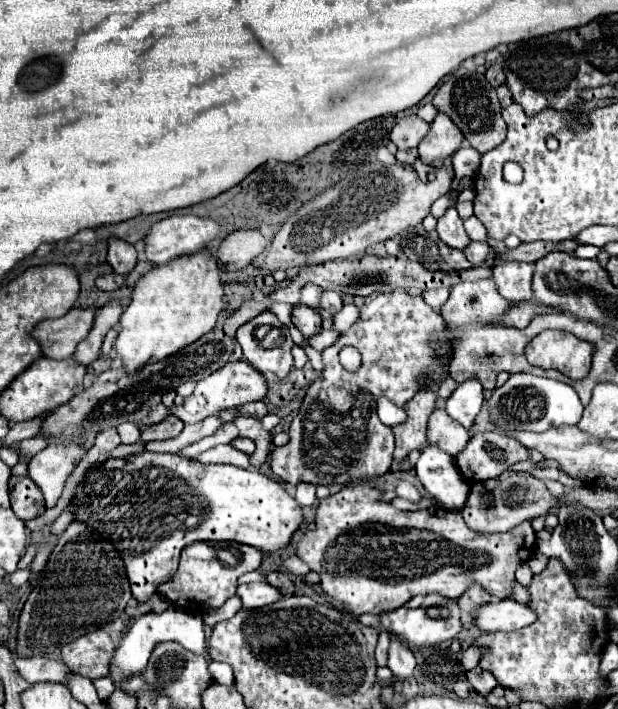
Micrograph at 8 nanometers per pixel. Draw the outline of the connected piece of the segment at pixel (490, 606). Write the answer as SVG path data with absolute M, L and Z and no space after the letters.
M496 600L476 608L472 616L472 624L480 632L512 632L520 630L536 620L536 614L528 610L528 606L518 604L516 600Z

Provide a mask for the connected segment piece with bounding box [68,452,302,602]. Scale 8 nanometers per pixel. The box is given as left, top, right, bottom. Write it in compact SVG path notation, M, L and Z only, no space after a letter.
M154 452L132 454L128 460L110 458L96 466L90 468L78 484L78 492L68 510L74 512L74 520L84 522L90 530L110 538L124 560L132 596L138 602L146 602L148 596L156 592L158 584L172 578L178 568L180 550L192 542L240 542L264 552L276 552L290 542L290 536L302 522L300 504L282 488L282 484L256 470L244 470L230 464L202 464L180 454Z

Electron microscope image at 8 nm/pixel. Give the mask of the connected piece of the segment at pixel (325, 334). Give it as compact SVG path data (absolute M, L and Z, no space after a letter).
M322 330L318 336L312 336L308 342L310 342L312 348L316 348L318 352L322 352L324 348L328 348L328 346L334 344L336 336L340 336L336 330Z

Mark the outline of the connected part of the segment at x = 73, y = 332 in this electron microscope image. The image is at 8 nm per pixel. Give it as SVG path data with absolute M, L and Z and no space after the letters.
M72 308L66 316L54 320L42 320L34 334L42 346L46 358L66 360L80 340L86 338L94 324L94 308Z

